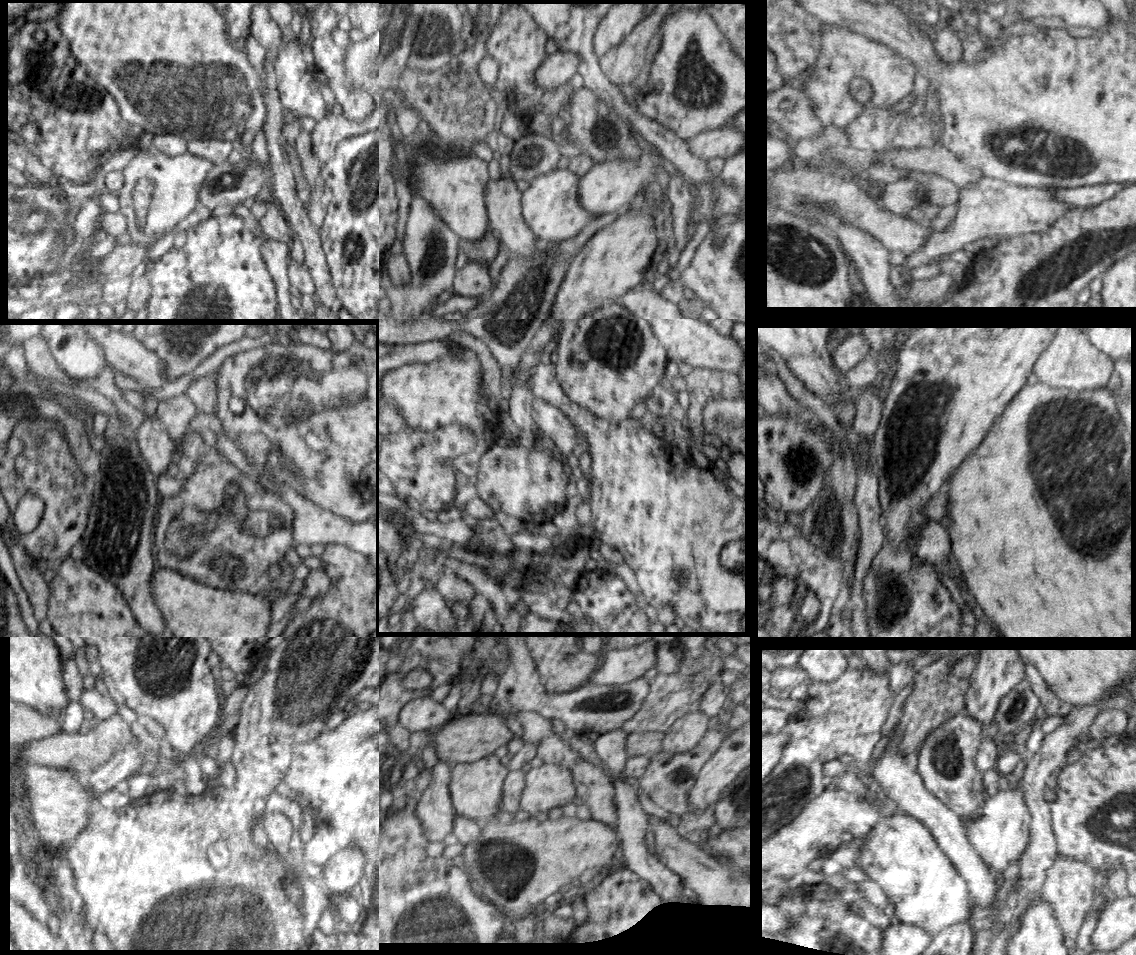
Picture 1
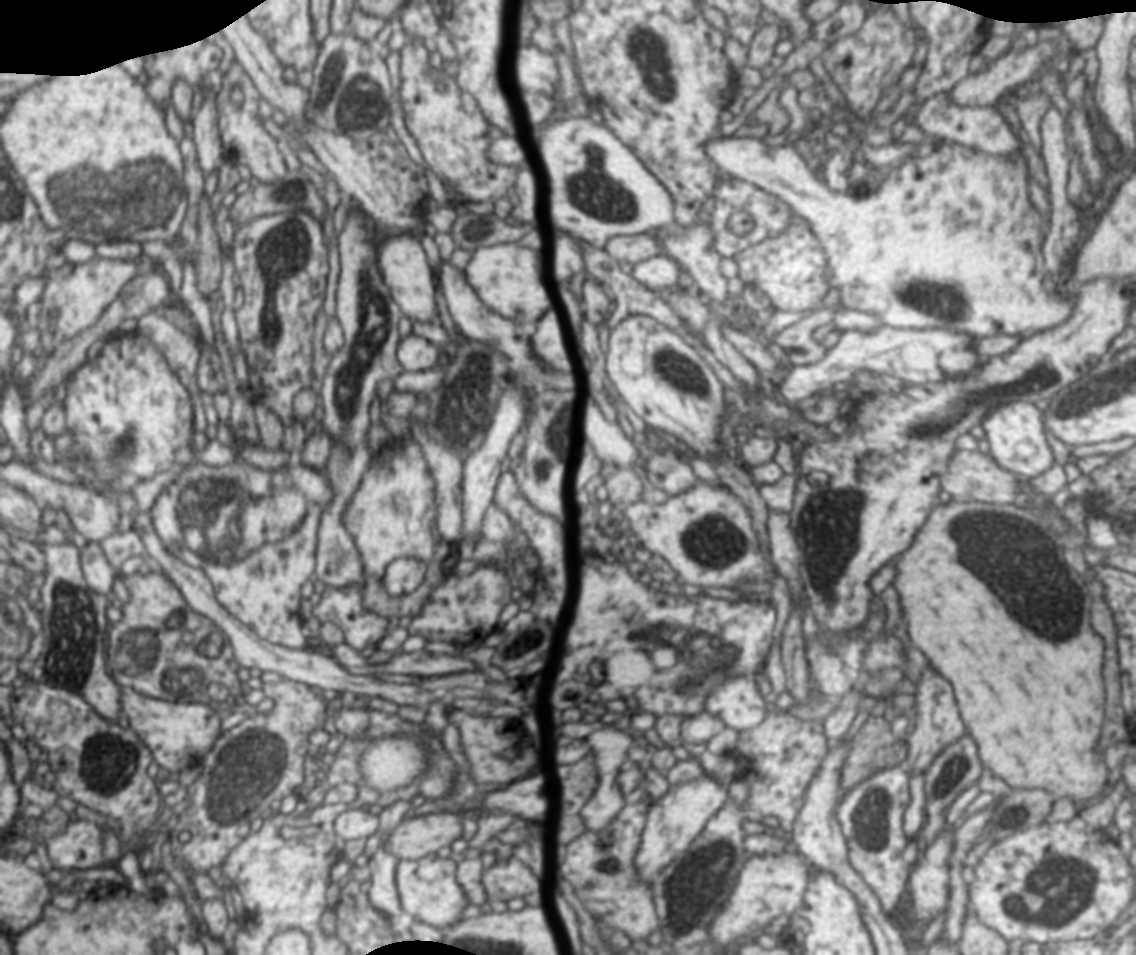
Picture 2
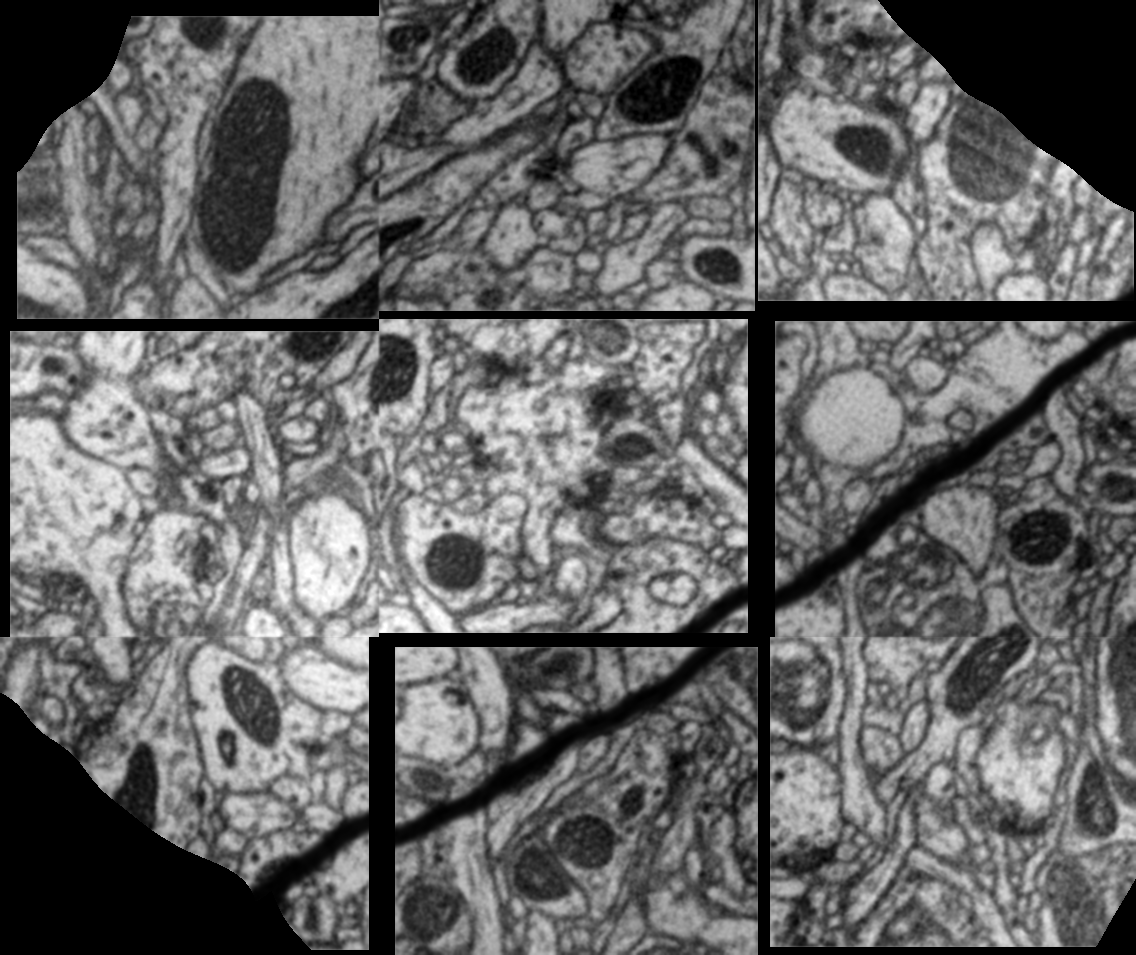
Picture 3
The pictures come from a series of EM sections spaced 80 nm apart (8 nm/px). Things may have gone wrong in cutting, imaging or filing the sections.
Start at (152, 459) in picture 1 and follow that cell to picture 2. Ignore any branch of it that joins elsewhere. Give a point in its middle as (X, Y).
(98, 574)

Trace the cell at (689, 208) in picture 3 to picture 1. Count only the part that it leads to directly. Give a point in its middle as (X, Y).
(644, 744)

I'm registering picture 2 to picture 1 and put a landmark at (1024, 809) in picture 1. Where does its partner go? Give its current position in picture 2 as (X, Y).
(944, 887)

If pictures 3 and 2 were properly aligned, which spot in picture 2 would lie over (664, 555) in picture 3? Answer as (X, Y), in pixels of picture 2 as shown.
(436, 591)

